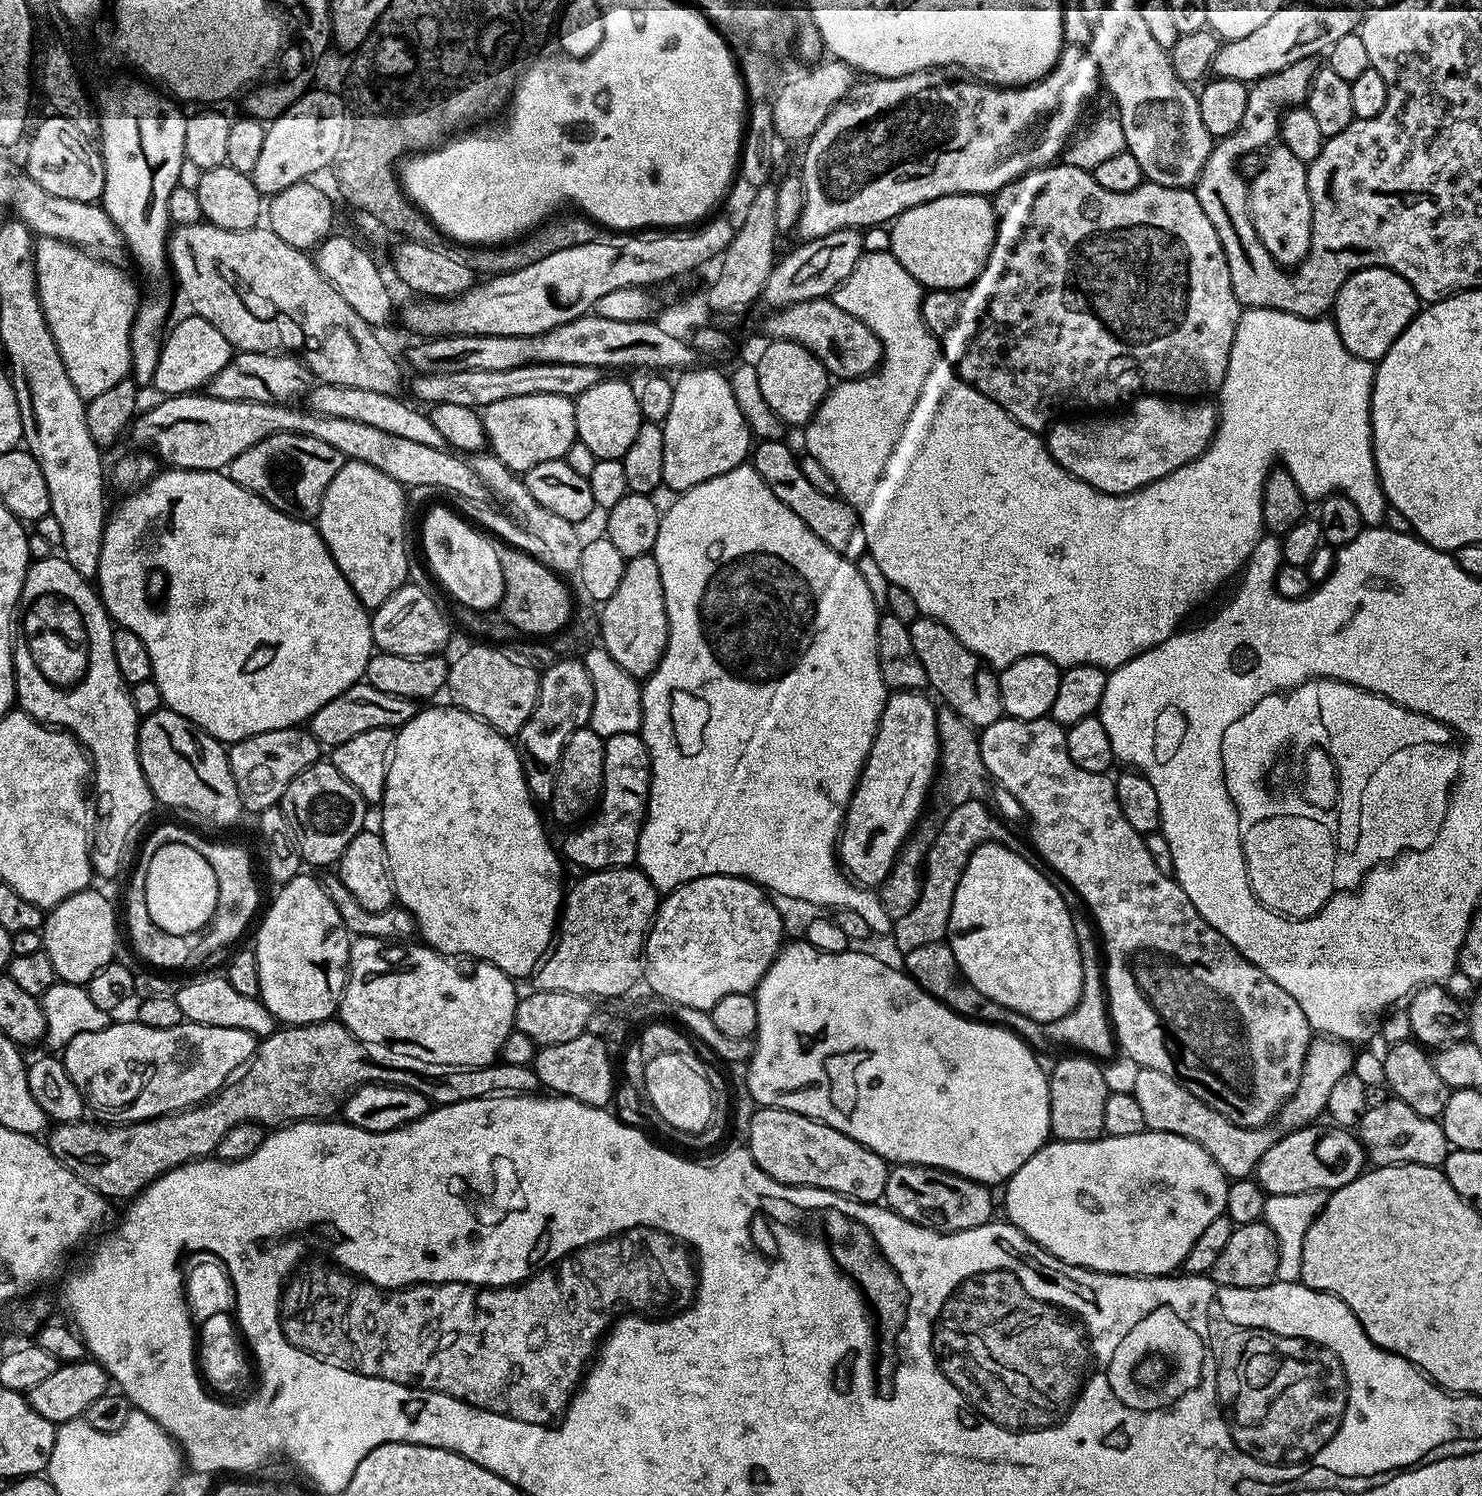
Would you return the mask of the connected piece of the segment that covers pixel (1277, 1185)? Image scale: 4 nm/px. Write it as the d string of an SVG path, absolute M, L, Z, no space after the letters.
M1339 1126L1293 1128L1262 1154L1254 1179L1268 1196L1302 1194L1312 1189L1335 1190L1354 1182L1366 1168L1366 1153L1355 1131Z

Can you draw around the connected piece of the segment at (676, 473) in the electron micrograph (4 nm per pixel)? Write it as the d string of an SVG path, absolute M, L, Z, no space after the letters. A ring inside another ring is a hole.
M693 366L675 377L674 402L662 425L663 487L673 488L676 494L741 467L749 459L754 444L746 418L742 418L742 410L738 410L738 402L734 402L731 379L725 373L723 376L712 368L700 367Z

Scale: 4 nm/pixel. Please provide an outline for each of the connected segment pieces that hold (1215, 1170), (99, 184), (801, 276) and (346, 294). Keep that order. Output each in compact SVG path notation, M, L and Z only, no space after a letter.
M1145 1130L1129 1136L1104 1134L1099 1140L1087 1140L1086 1142L1053 1139L1047 1144L1043 1144L1006 1181L1002 1191L1004 1191L1004 1212L1008 1215L1005 1216L1007 1223L1022 1230L1022 1234L1026 1234L1035 1244L1042 1246L1050 1254L1054 1254L1054 1258L1079 1268L1089 1268L1092 1272L1105 1272L1119 1276L1170 1276L1183 1265L1186 1254L1190 1254L1190 1246L1194 1246L1194 1242L1198 1242L1198 1234L1202 1234L1202 1230L1206 1230L1206 1226L1210 1226L1210 1222L1214 1222L1214 1218L1225 1215L1229 1183L1228 1177L1220 1169L1218 1162L1214 1162L1214 1158L1210 1158L1210 1154L1206 1154L1206 1150L1202 1146L1198 1146L1198 1142L1194 1142L1190 1138L1182 1138L1178 1134Z
M48 114L48 117L27 137L28 153L22 160L25 172L42 186L42 190L55 194L58 198L74 198L74 202L87 204L100 200L104 189L104 163L97 145L88 141L86 133L76 125L76 121Z
M854 228L834 230L834 234L826 234L822 238L806 240L797 245L793 252L788 252L785 256L783 253L777 259L770 270L770 278L766 278L762 300L769 304L769 309L775 310L798 302L831 297L865 253L864 237Z
M333 234L324 240L314 252L314 263L316 268L342 294L346 301L367 324L381 326L392 316L392 292L376 265L376 260L360 244L355 244L348 236Z

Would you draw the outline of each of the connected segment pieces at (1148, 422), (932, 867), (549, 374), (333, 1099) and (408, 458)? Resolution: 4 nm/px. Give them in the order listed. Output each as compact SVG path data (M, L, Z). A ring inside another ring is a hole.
M1141 394L1127 405L1125 416L1104 414L1101 420L1092 420L1088 425L1071 424L1071 419L1064 418L1053 423L1046 432L1048 452L1069 474L1077 480L1084 480L1094 486L1099 492L1125 496L1127 492L1137 492L1158 478L1166 478L1174 470L1186 466L1191 460L1196 460L1208 448L1216 433L1218 412L1215 407L1204 402L1189 402L1184 398L1172 399L1167 396L1150 396Z
M945 824L939 825L937 836L930 840L928 855L922 869L924 885L920 891L918 902L910 914L895 920L890 933L896 939L897 953L903 954L910 950L918 950L918 946L941 943L948 935L950 910L954 906L954 894L958 890L958 882L978 846L993 843L989 836L950 836Z
M570 362L557 364L527 364L514 366L510 370L470 370L452 373L419 374L412 376L410 390L413 396L426 404L453 403L483 410L494 402L505 398L522 398L525 394L558 394L559 396L580 396L590 386L602 379L601 369L594 366L578 366Z
M335 1019L323 1020L320 1024L297 1024L295 1026L280 1026L271 1036L263 1037L256 1045L256 1054L248 1061L246 1067L233 1079L231 1082L224 1085L219 1092L210 1100L204 1101L203 1104L197 1104L194 1108L185 1108L183 1112L171 1112L168 1116L155 1116L153 1120L139 1120L137 1124L126 1124L123 1122L112 1122L112 1125L107 1128L104 1124L87 1124L87 1119L81 1118L72 1121L70 1124L57 1123L55 1127L47 1133L46 1143L48 1148L56 1157L58 1162L65 1164L75 1176L82 1178L88 1183L88 1187L102 1193L105 1198L111 1198L113 1201L135 1198L143 1188L150 1182L154 1182L162 1174L166 1174L170 1169L177 1168L183 1164L189 1164L191 1160L202 1160L211 1157L216 1151L216 1147L222 1142L222 1138L226 1137L226 1132L242 1123L256 1123L267 1126L269 1129L275 1130L283 1125L293 1123L297 1120L318 1120L321 1118L332 1118L337 1115L338 1110L343 1109L345 1100L356 1088L361 1088L364 1084L396 1084L400 1088L412 1088L415 1092L420 1092L423 1096L427 1096L433 1105L439 1106L442 1104L453 1104L454 1102L462 1102L463 1100L473 1100L474 1098L482 1098L483 1096L495 1096L497 1094L532 1094L541 1087L539 1078L536 1077L536 1069L532 1066L514 1066L513 1064L505 1064L497 1062L495 1064L487 1064L481 1068L442 1068L432 1066L408 1066L412 1068L387 1068L384 1064L379 1064L374 1057L371 1056L369 1045L363 1040L359 1040L349 1028L345 1028L343 1024Z
M207 394L169 396L159 402L161 404L154 405L149 412L141 411L133 419L130 425L130 437L132 436L132 444L137 449L151 449L169 469L185 468L187 472L218 472L227 469L228 463L234 458L238 458L238 454L242 454L242 450L262 442L262 438L270 438L279 432L293 432L303 436L313 436L318 438L318 442L326 442L326 446L334 446L334 450L338 450L338 454L342 454L345 461L366 462L370 466L382 470L382 474L394 478L394 482L403 484L405 489L414 486L432 486L434 488L442 486L453 488L457 492L457 497L472 498L477 495L476 488L481 487L478 474L471 472L466 467L465 461L464 464L460 461L463 459L459 455L448 450L431 449L430 446L424 446L407 438L400 438L395 434L388 434L383 430L378 430L375 426L351 421L350 418L316 415L307 407L292 408L296 406L289 406L284 402L275 404L263 404L253 400L226 402L222 398L214 398Z

